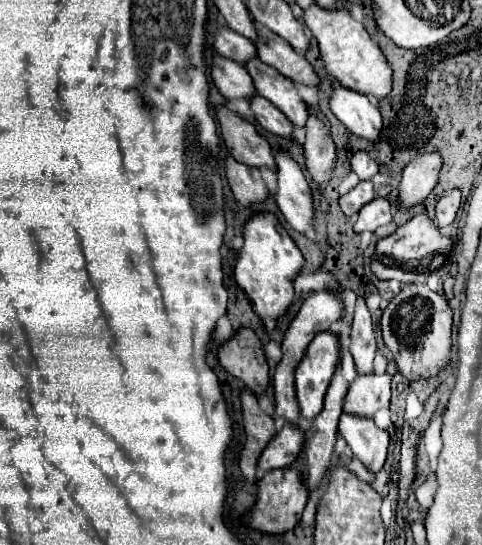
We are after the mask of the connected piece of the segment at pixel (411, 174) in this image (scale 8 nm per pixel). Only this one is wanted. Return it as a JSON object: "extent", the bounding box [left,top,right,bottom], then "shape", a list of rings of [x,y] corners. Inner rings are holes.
{"extent":[399,153,443,207],"shape":[[[423,153],[407,163],[403,169],[399,199],[403,207],[411,207],[423,201],[435,187],[437,175],[443,167],[443,159],[439,153]]]}

